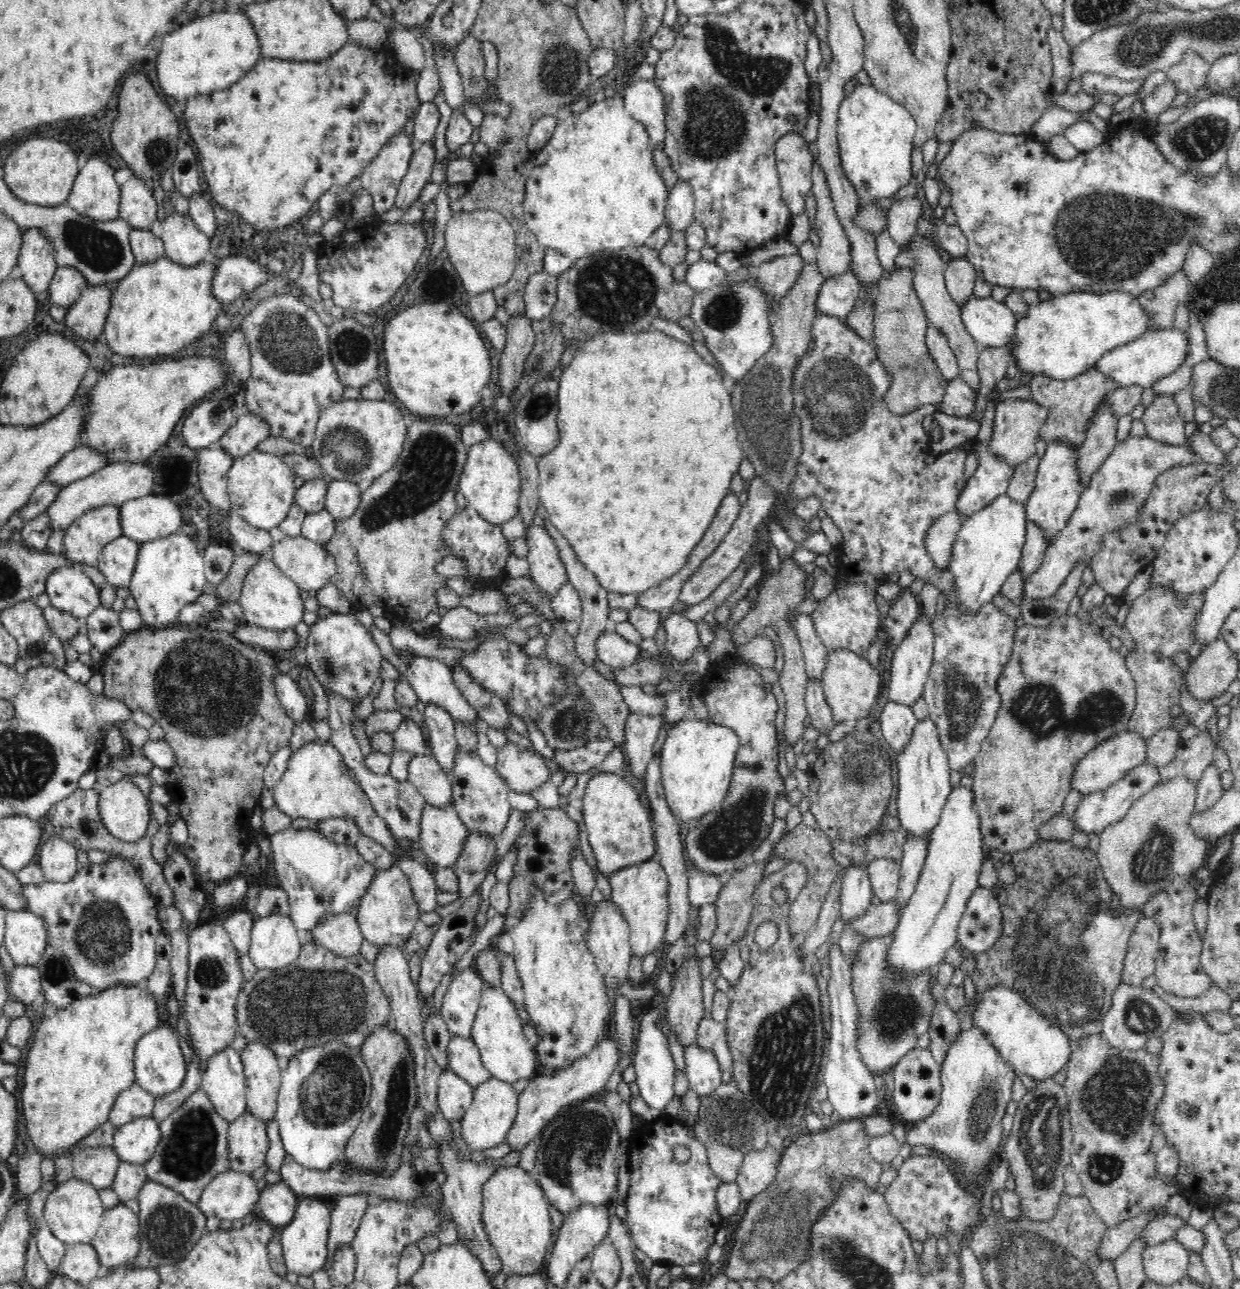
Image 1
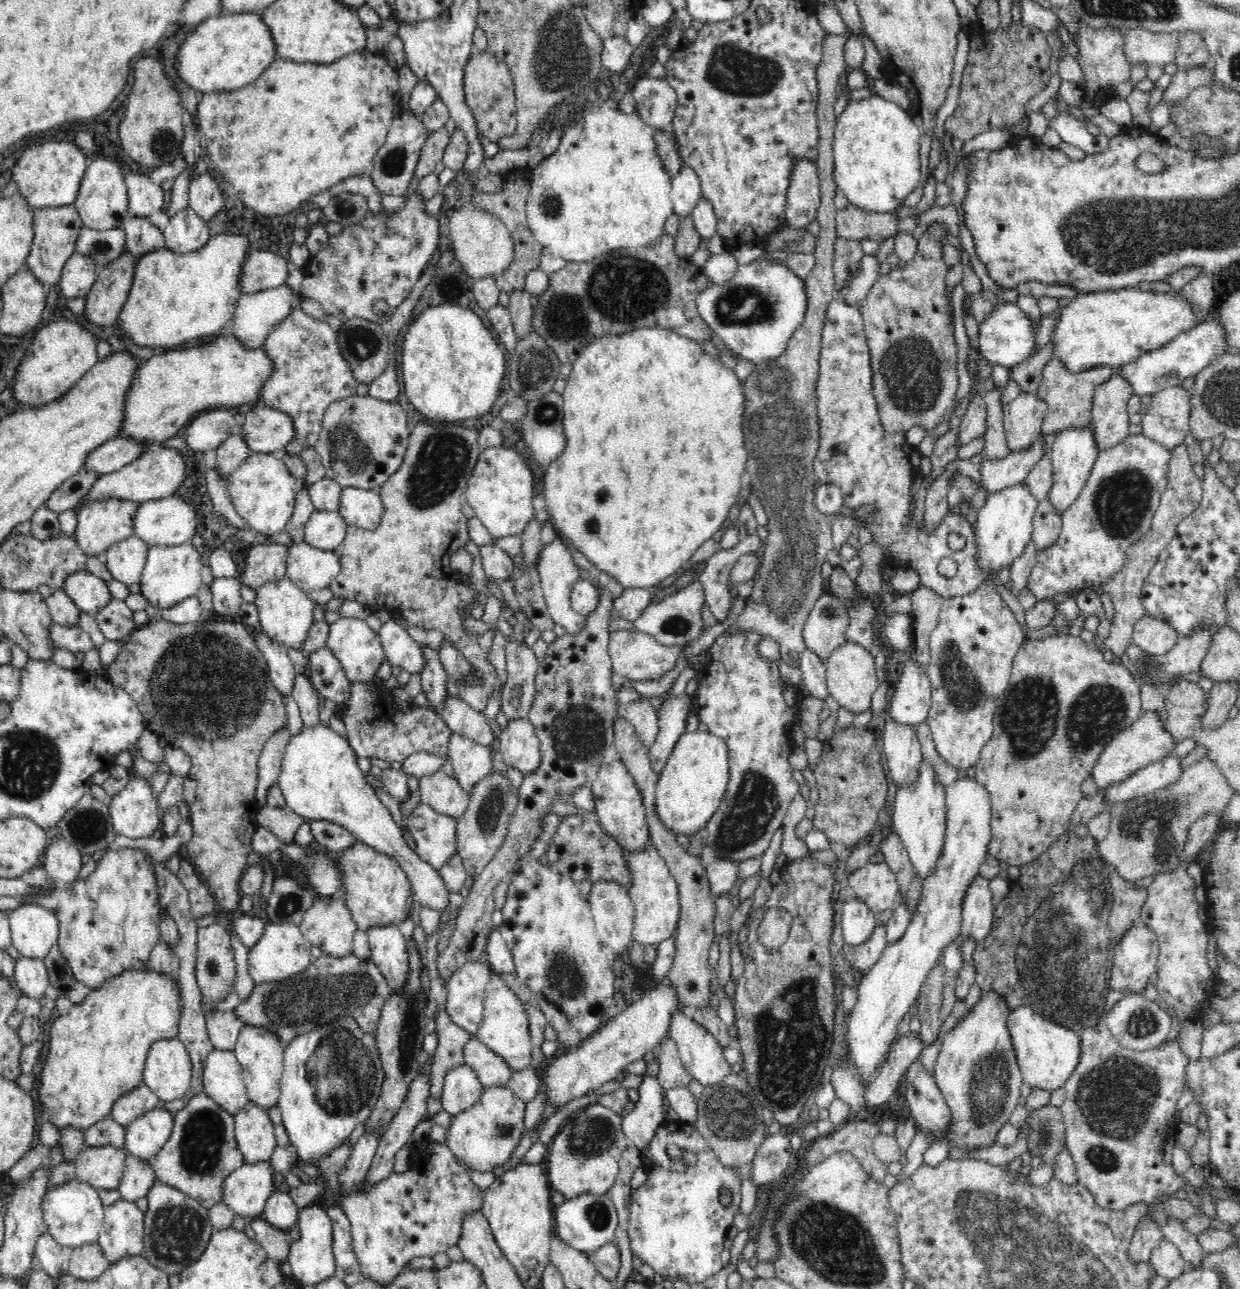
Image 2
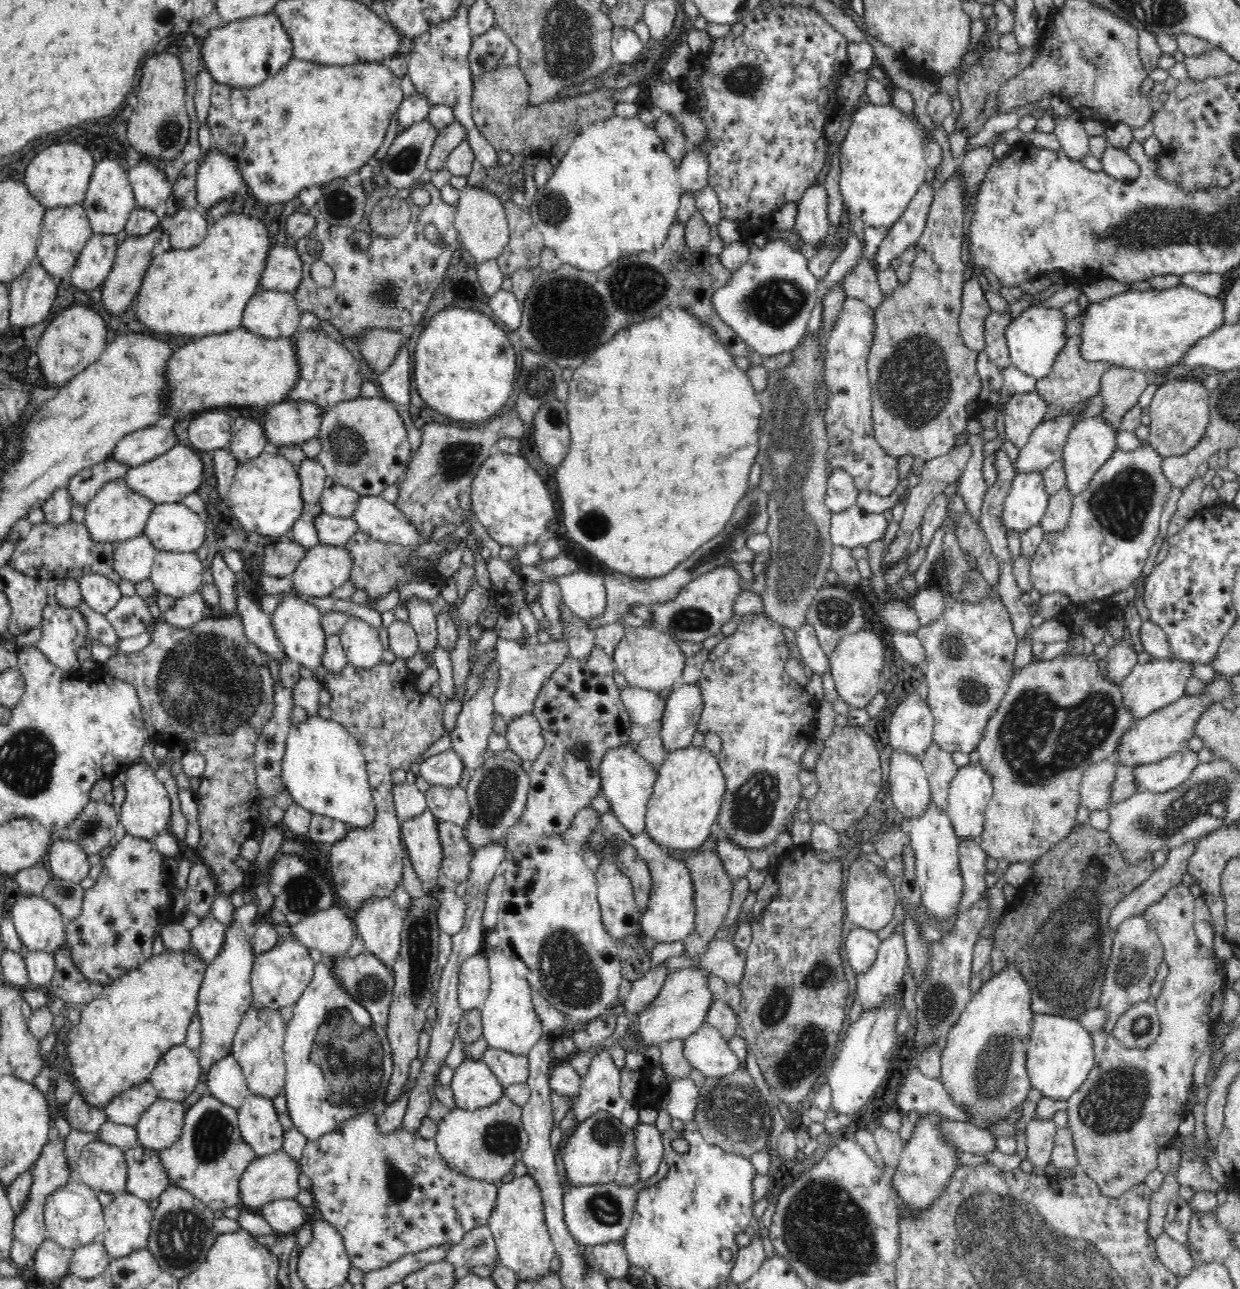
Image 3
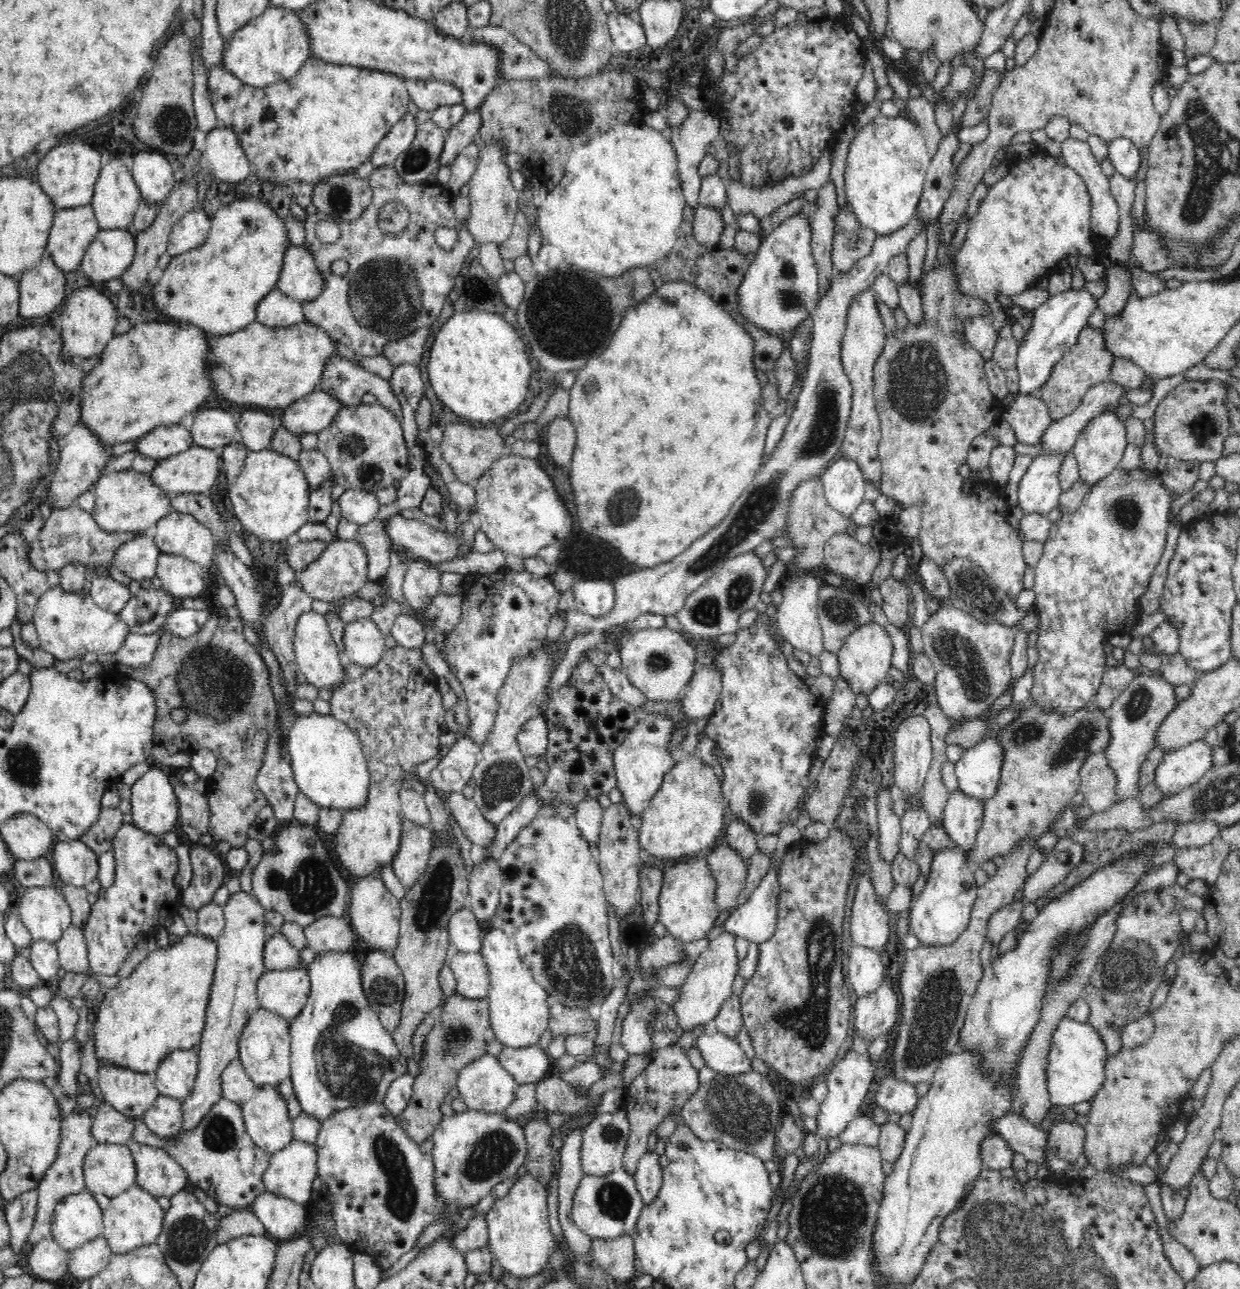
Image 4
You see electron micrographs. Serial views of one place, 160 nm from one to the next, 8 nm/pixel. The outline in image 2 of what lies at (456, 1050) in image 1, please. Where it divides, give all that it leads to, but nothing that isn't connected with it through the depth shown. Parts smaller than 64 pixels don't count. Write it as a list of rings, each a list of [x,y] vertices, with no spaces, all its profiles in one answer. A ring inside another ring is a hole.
[[[476,1036],[470,1038],[463,1047],[463,1064],[478,1073],[478,1080],[485,1087],[507,1086],[514,1072],[502,1057],[490,1047],[482,1044]]]

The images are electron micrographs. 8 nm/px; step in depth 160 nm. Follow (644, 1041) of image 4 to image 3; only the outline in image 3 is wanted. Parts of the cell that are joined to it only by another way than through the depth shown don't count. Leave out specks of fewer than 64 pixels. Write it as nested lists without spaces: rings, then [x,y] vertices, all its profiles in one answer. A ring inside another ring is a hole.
[[[654,963],[641,980],[636,980],[624,1003],[625,1017],[639,1014],[650,1002],[654,1002],[668,974],[667,966]]]

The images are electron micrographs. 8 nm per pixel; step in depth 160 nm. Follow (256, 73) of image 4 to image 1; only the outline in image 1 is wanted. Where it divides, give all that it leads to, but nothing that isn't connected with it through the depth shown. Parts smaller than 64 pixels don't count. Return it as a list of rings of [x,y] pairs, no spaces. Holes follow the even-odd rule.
[[[212,12],[164,38],[158,50],[158,82],[176,100],[226,90],[262,58],[258,33],[244,12]]]

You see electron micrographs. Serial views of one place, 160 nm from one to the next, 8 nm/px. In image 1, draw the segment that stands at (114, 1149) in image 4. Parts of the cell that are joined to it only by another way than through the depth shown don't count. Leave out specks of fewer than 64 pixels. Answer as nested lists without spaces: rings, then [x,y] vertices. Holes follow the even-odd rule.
[[[84,1147],[80,1151],[72,1153],[71,1157],[76,1179],[89,1183],[97,1190],[112,1187],[121,1163],[119,1155],[112,1147]]]

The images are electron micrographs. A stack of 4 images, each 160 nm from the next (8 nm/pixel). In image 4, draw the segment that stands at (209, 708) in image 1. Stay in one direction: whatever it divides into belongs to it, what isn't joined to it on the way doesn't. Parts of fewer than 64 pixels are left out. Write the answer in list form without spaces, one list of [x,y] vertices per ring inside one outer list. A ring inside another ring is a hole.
[[[209,616],[204,627],[196,634],[182,638],[165,630],[155,649],[154,659],[146,667],[132,668],[116,664],[115,671],[146,683],[155,695],[156,715],[154,720],[154,744],[158,746],[176,747],[176,751],[195,752],[210,750],[217,758],[214,774],[207,778],[205,795],[207,812],[210,814],[208,832],[216,840],[226,840],[234,848],[244,847],[248,838],[248,828],[252,826],[256,816],[268,799],[262,796],[256,780],[264,760],[264,748],[269,731],[277,722],[278,705],[269,685],[269,668],[255,646],[246,642],[240,616],[230,618]],[[180,708],[186,711],[186,720],[176,724],[170,717],[172,710]]]

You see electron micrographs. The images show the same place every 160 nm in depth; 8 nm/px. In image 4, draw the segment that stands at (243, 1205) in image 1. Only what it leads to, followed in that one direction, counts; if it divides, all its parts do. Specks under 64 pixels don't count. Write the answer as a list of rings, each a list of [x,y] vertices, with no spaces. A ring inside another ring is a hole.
[[[292,1140],[268,1162],[262,1181],[267,1193],[280,1195],[297,1203],[307,1203],[317,1178],[315,1144]]]

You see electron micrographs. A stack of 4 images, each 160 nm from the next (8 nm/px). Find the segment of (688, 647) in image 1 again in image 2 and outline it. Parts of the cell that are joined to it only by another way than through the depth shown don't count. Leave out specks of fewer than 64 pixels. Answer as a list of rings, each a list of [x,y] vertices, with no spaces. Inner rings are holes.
[[[696,579],[662,600],[650,603],[644,612],[636,620],[633,620],[635,630],[650,635],[663,646],[684,647],[691,640],[696,640],[696,637],[699,638],[703,634],[705,615],[702,613],[702,606],[706,600],[705,596],[702,583]]]

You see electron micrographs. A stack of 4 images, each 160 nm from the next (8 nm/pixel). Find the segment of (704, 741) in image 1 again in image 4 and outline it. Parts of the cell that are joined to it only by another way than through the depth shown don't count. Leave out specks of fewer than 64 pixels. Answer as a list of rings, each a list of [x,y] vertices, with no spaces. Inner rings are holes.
[[[688,757],[676,761],[664,776],[650,806],[640,815],[639,843],[649,852],[649,860],[667,865],[689,856],[704,855],[712,849],[716,838],[722,834],[726,803],[722,784],[710,765],[702,758]]]

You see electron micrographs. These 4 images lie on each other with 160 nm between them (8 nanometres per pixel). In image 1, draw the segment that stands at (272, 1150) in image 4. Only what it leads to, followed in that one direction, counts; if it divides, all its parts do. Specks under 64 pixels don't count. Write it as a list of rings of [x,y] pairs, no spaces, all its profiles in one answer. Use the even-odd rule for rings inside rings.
[[[246,1112],[229,1123],[227,1153],[233,1172],[252,1173],[266,1162],[267,1124]]]

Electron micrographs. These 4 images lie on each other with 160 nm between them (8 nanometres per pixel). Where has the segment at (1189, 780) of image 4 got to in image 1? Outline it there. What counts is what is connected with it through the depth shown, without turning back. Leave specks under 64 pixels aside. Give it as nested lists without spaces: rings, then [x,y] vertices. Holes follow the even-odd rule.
[[[1145,762],[1141,766],[1128,771],[1122,779],[1106,787],[1106,790],[1085,795],[1082,798],[1082,802],[1079,802],[1078,808],[1072,814],[1070,821],[1074,821],[1076,830],[1085,830],[1088,834],[1100,834],[1106,827],[1118,822],[1128,812],[1135,800],[1138,800],[1138,798],[1152,790],[1159,783],[1161,783],[1159,769]]]

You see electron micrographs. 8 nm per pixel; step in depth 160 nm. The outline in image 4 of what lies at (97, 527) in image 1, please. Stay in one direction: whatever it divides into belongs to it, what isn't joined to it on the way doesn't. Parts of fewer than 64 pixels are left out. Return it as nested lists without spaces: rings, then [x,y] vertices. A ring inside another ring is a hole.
[[[132,469],[100,476],[92,492],[96,497],[92,517],[107,533],[141,534],[173,510],[172,499],[150,481],[147,473],[136,473]]]

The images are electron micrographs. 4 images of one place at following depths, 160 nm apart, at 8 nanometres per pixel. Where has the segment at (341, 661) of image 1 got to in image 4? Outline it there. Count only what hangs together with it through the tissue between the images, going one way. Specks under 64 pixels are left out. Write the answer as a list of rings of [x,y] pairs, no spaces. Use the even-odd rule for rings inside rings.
[[[371,618],[347,623],[344,634],[345,660],[371,668],[381,659],[386,636]]]

